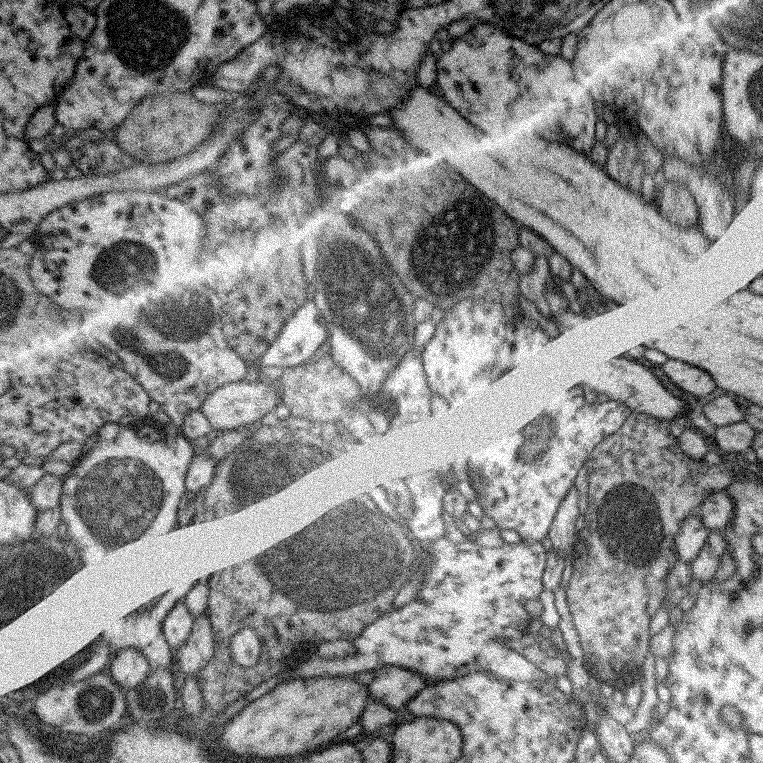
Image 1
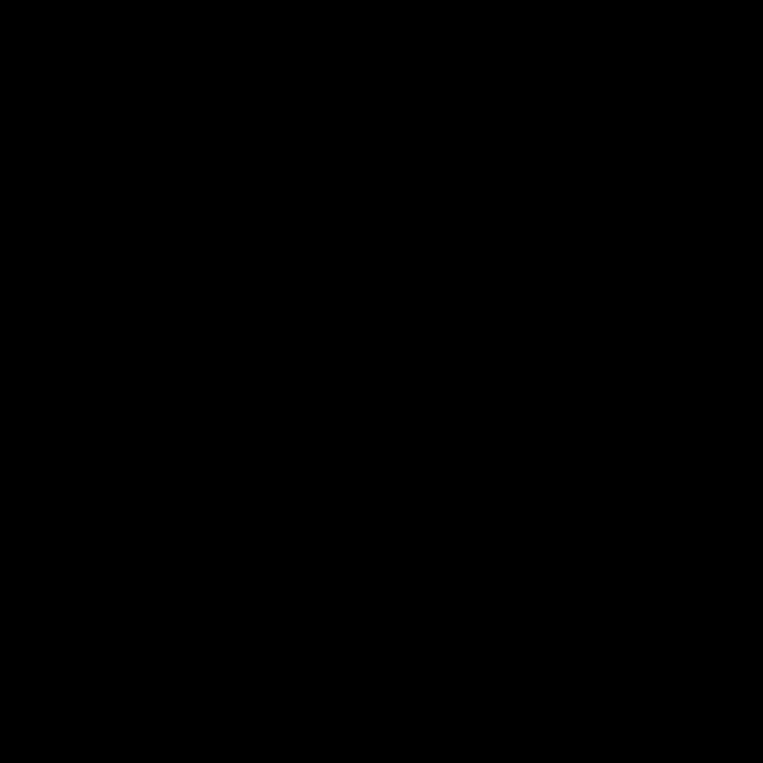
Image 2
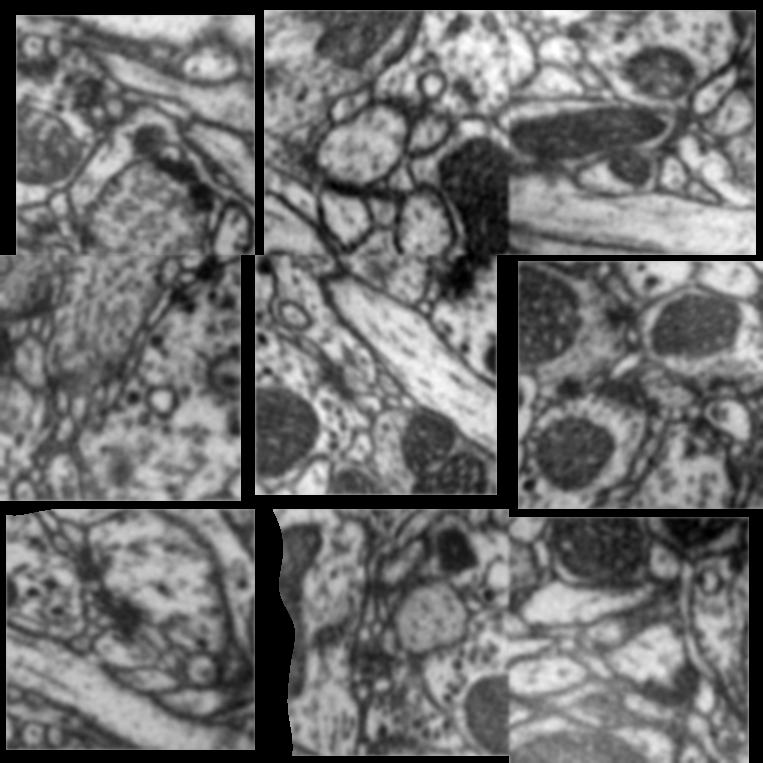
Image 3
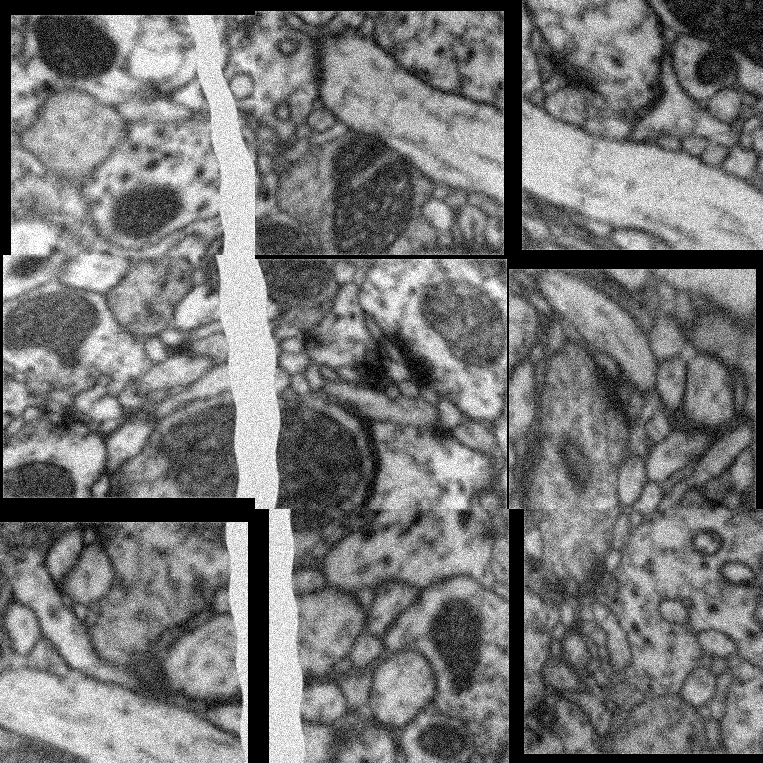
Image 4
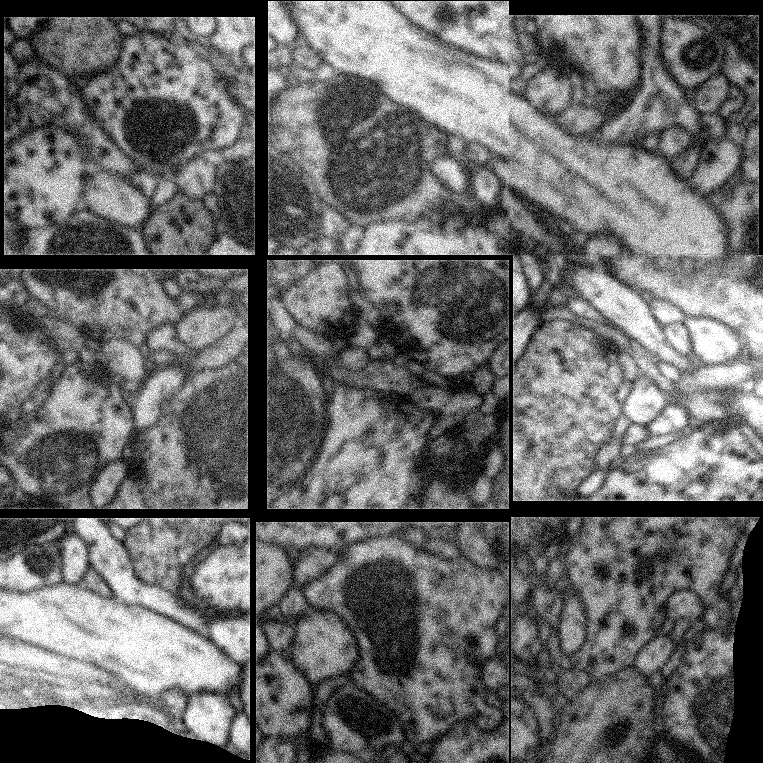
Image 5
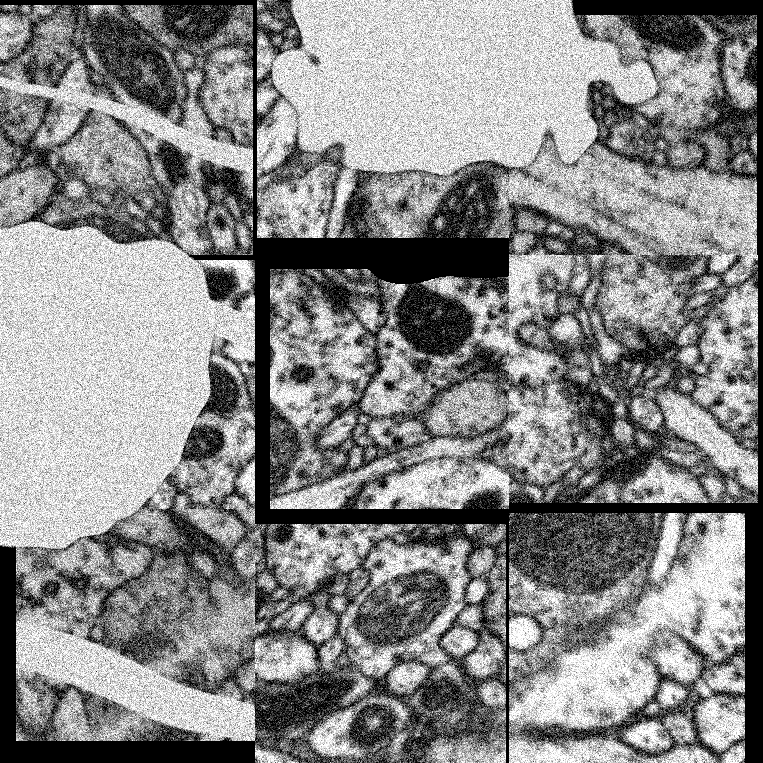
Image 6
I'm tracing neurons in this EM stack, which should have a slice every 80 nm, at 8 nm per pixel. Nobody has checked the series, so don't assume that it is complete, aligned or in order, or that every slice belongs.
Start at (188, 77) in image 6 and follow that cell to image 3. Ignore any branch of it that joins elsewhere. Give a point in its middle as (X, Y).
(655, 660)

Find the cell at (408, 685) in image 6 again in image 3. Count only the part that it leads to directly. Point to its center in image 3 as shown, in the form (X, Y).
(676, 178)

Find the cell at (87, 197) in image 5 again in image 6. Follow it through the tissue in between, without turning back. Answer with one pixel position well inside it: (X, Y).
(6, 35)

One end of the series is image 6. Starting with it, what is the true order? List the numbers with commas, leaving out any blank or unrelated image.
6, 1, 4, 5, 3

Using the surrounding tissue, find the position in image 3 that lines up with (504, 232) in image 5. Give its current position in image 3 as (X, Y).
(56, 82)

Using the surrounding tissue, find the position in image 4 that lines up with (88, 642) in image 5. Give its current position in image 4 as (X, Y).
(52, 724)

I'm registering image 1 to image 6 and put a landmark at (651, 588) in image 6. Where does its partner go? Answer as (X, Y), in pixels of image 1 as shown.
(383, 617)

